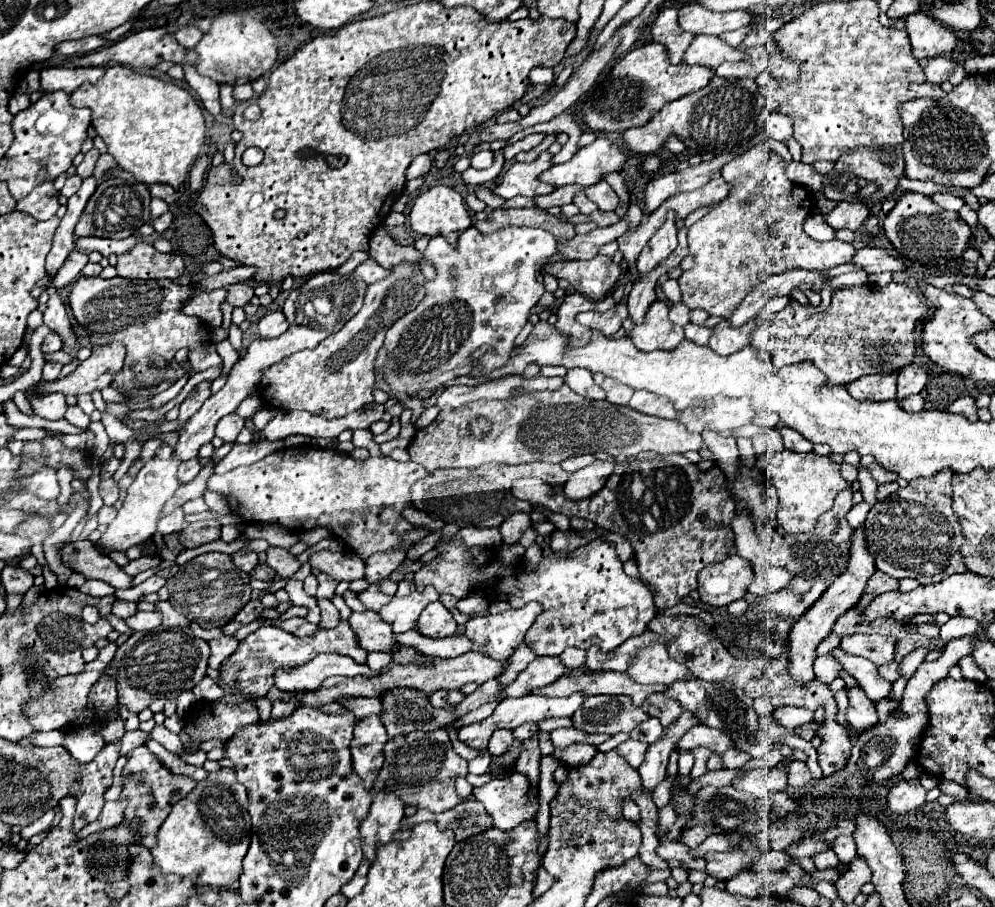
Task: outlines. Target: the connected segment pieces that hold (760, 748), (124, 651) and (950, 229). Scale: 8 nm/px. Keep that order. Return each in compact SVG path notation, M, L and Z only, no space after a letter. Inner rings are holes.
M698 678L680 680L674 686L670 686L664 692L664 696L676 698L684 710L692 712L702 724L708 724L708 728L716 728L726 736L730 736L734 748L748 752L750 758L764 758L766 752L772 748L772 738L764 730L760 730L760 722L752 706L752 698L730 682L706 682Z
M160 626L150 632L134 632L122 646L118 646L106 672L118 680L118 702L132 712L148 708L158 698L178 698L182 692L192 690L208 668L210 646L202 638L194 638L190 628Z
M904 192L896 206L888 212L882 224L886 238L894 250L910 262L918 264L938 264L962 258L964 250L972 240L972 228L960 218L958 212L950 212L934 204L928 196L916 192Z

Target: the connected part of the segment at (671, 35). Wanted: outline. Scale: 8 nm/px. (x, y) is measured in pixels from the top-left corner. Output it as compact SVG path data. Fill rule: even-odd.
M664 8L656 22L652 24L652 38L654 42L660 42L668 48L670 62L680 64L684 60L684 52L694 40L692 32L686 32L678 26L678 10L676 8Z

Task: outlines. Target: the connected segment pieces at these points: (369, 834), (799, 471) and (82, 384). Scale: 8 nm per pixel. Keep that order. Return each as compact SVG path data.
M376 796L370 806L366 820L360 824L362 852L364 860L374 862L377 844L386 844L392 840L404 818L404 804L394 796Z
M782 450L771 456L766 453L768 465L765 475L770 484L778 490L778 522L786 532L808 532L814 528L820 514L832 508L836 494L848 488L848 482L840 476L840 466L828 456L818 456L814 452L798 454L792 450Z
M122 344L94 348L92 356L80 362L80 366L70 376L52 382L38 382L36 390L42 394L62 392L64 396L80 396L80 394L92 394L104 390L122 370L124 356L126 350Z

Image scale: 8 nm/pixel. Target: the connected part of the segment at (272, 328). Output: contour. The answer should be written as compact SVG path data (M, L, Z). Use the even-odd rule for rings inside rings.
M274 310L274 312L266 314L258 322L258 336L260 338L276 338L276 336L284 334L286 330L288 330L288 322L286 322L286 318L280 310Z

